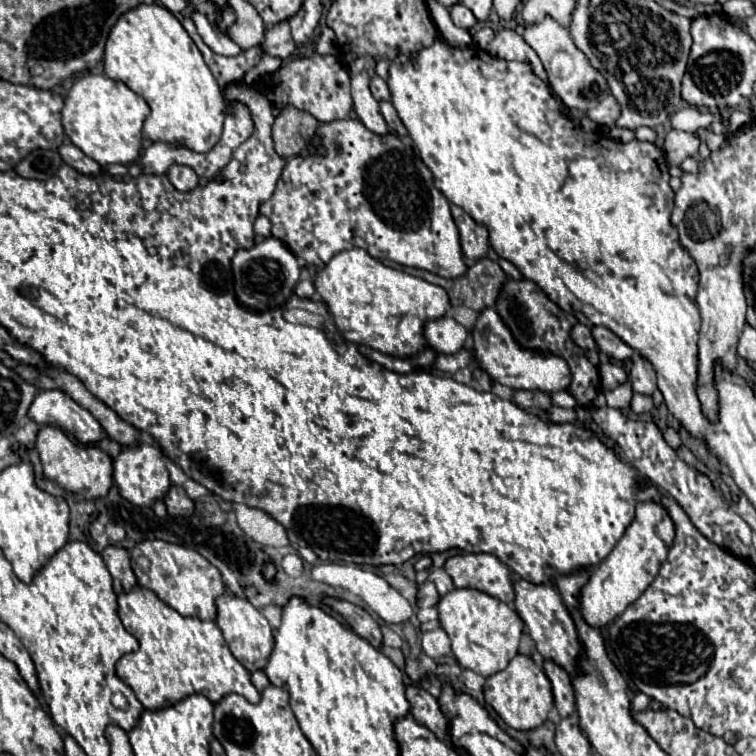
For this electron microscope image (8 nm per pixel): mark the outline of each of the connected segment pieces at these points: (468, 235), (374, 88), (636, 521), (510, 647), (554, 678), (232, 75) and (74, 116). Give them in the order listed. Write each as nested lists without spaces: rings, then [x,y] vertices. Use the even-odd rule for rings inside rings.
[[[451,204],[451,212],[455,218],[455,224],[459,228],[459,240],[461,240],[461,252],[467,260],[483,258],[489,250],[489,232],[485,226],[477,224],[463,208]]]
[[[373,76],[373,80],[371,80],[371,92],[373,92],[373,96],[377,100],[389,100],[391,98],[387,82],[383,78],[379,78],[379,76]]]
[[[653,500],[639,502],[635,506],[635,518],[627,526],[621,540],[615,544],[611,554],[601,560],[601,564],[593,570],[593,576],[581,590],[581,614],[591,626],[605,626],[623,610],[635,602],[645,588],[653,582],[657,576],[661,564],[667,558],[669,548],[673,546],[675,538],[675,524],[669,516],[669,512]]]
[[[451,590],[437,604],[443,630],[451,638],[453,654],[463,668],[469,668],[481,676],[501,672],[519,650],[519,638],[523,632],[523,620],[505,602],[481,592],[481,590]]]
[[[553,660],[543,662],[543,670],[547,678],[553,684],[553,696],[555,696],[555,708],[559,710],[561,718],[567,718],[575,712],[575,694],[573,694],[573,684],[571,676],[567,674],[565,668],[557,666]]]
[[[185,18],[185,20],[183,20],[183,28],[189,32],[189,36],[193,38],[193,42],[195,42],[197,48],[201,50],[201,54],[203,54],[209,70],[213,72],[213,76],[215,76],[215,80],[217,80],[217,84],[219,84],[221,90],[225,90],[225,88],[227,88],[229,84],[233,84],[233,82],[243,82],[245,72],[251,70],[251,68],[261,60],[261,58],[257,58],[257,56],[261,56],[261,48],[255,48],[255,50],[259,50],[259,52],[253,52],[253,48],[247,48],[247,50],[243,50],[241,54],[237,54],[237,56],[221,56],[221,54],[215,54],[215,52],[201,40],[201,36],[197,34],[195,24],[191,22],[191,18]]]
[[[85,74],[69,90],[63,106],[63,128],[69,140],[89,158],[105,164],[131,164],[139,158],[143,122],[149,114],[147,102],[123,82],[103,74]]]

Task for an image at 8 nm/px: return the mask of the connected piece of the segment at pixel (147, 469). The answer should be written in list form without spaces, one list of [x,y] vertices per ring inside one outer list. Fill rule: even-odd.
[[[141,442],[135,448],[123,448],[119,458],[113,462],[113,468],[113,480],[119,488],[119,494],[135,506],[153,506],[153,502],[165,498],[171,486],[169,472],[165,468],[165,462],[161,460],[161,452],[145,442]]]

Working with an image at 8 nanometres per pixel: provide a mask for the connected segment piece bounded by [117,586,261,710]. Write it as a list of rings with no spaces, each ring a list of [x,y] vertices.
[[[141,586],[121,594],[117,602],[123,626],[139,640],[139,650],[117,662],[117,674],[131,686],[145,710],[175,706],[191,694],[203,694],[213,704],[229,694],[241,694],[249,702],[261,700],[261,694],[251,684],[249,672],[235,660],[215,622],[185,618]]]

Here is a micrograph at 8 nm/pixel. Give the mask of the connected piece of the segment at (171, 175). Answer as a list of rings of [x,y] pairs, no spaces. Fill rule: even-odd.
[[[179,164],[169,166],[167,178],[169,178],[169,182],[173,182],[173,186],[175,186],[177,190],[181,190],[181,192],[193,190],[193,186],[197,186],[197,182],[199,182],[199,178],[197,178],[197,174],[195,174],[193,168],[189,168],[189,166],[179,166]]]

